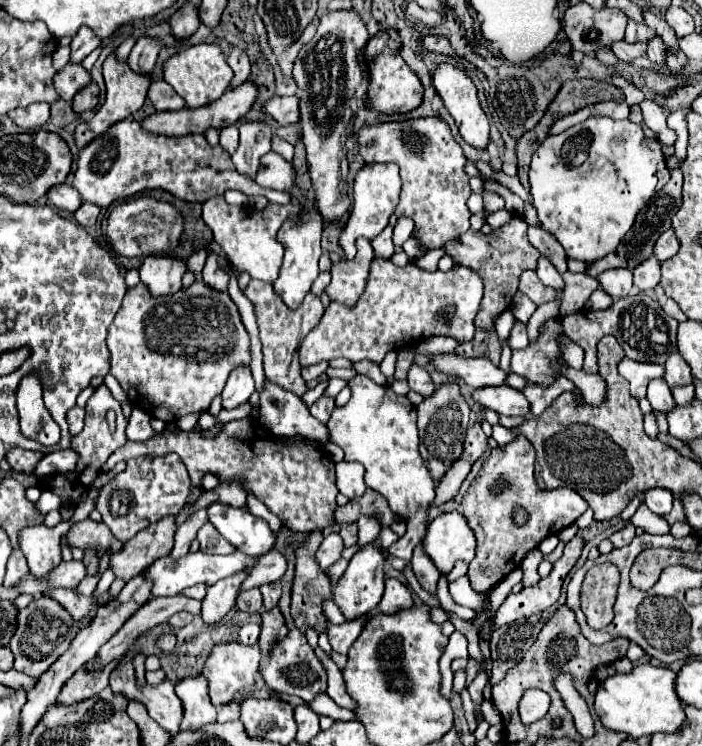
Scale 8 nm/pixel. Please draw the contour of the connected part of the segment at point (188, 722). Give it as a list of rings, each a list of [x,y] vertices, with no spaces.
[[[203,674],[181,678],[175,684],[175,694],[183,702],[183,722],[181,722],[183,730],[189,730],[189,728],[199,730],[205,724],[215,722],[217,712],[215,712],[215,706],[211,704],[207,680]]]

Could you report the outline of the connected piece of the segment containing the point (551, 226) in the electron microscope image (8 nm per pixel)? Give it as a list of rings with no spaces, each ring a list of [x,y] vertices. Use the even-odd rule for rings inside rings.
[[[591,116],[587,118],[585,122],[557,134],[557,136],[549,136],[539,148],[537,152],[533,154],[533,160],[531,160],[531,168],[529,168],[529,186],[531,186],[531,194],[533,194],[533,200],[535,200],[535,208],[539,212],[539,220],[541,220],[541,228],[543,230],[549,230],[557,242],[565,248],[567,256],[569,258],[575,258],[575,260],[583,260],[583,262],[595,262],[599,258],[605,258],[605,254],[613,252],[621,238],[629,232],[629,228],[633,226],[635,222],[635,216],[637,212],[649,202],[649,198],[653,194],[657,194],[665,184],[669,182],[669,168],[665,164],[665,158],[663,158],[663,152],[661,152],[661,146],[657,140],[649,140],[645,138],[643,134],[643,128],[639,124],[633,124],[631,120],[613,120],[613,118],[605,118],[605,116]]]

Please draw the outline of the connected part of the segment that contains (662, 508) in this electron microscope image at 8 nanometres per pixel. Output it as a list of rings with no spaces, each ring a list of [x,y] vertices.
[[[651,488],[651,490],[643,492],[643,504],[645,504],[651,512],[655,512],[655,514],[659,514],[659,516],[665,516],[665,514],[669,514],[669,510],[671,510],[673,494],[671,494],[669,490],[665,490],[665,488]]]

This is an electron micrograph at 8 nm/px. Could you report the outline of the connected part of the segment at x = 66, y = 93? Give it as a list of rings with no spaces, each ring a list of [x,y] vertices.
[[[69,62],[63,70],[59,70],[53,76],[53,84],[55,84],[57,94],[67,102],[71,102],[73,96],[81,88],[85,88],[89,82],[91,82],[91,72],[85,70],[81,64],[73,64],[73,62]]]

